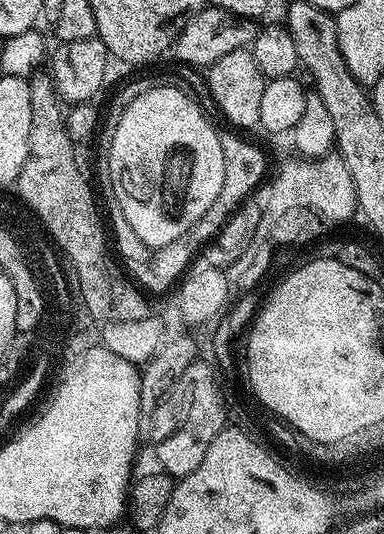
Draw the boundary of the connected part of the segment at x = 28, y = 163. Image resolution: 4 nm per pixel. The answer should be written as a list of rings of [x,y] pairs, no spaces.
[[[36,74],[30,77],[30,82],[29,106],[33,106],[33,122],[29,122],[29,154],[25,158],[25,166],[17,181],[20,196],[18,199],[32,213],[43,217],[47,224],[51,225],[51,232],[55,232],[55,236],[59,236],[59,244],[63,244],[63,248],[67,248],[67,252],[71,252],[71,256],[75,256],[75,264],[79,264],[79,280],[83,280],[83,296],[87,296],[85,304],[91,304],[91,308],[95,308],[95,316],[104,316],[106,322],[133,322],[133,318],[145,318],[152,315],[153,308],[147,305],[146,298],[148,299],[148,297],[140,291],[136,281],[128,273],[127,277],[115,265],[116,257],[114,255],[111,257],[107,253],[109,236],[106,231],[103,233],[104,221],[99,221],[101,208],[99,204],[95,205],[95,196],[91,193],[86,178],[83,177],[84,169],[77,166],[74,157],[76,143],[70,140],[69,134],[66,132],[65,112],[63,108],[59,109],[61,97],[55,90],[55,83],[47,74]]]

